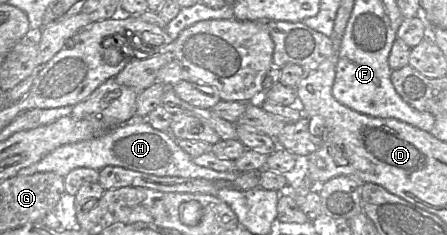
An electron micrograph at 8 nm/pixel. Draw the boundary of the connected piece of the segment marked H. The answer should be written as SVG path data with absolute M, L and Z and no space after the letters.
M135 120L98 137L60 146L37 163L21 169L17 176L53 172L65 177L77 168L101 170L106 166L120 166L156 176L203 178L211 181L232 181L240 174L238 171L216 171L195 164L193 158L178 145L170 132L155 129L146 120Z

